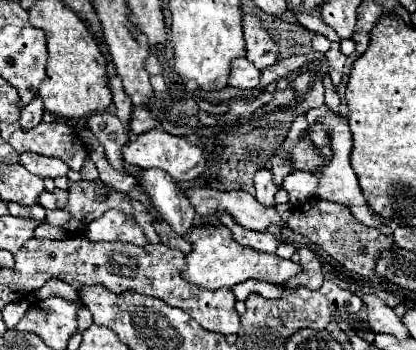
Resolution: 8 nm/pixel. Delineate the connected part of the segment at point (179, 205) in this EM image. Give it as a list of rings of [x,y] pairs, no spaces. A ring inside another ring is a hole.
[[[149,169],[143,173],[143,185],[161,213],[161,217],[173,227],[177,235],[185,235],[191,229],[193,217],[197,215],[189,199],[183,195],[183,189],[169,177],[169,173],[161,169]]]

